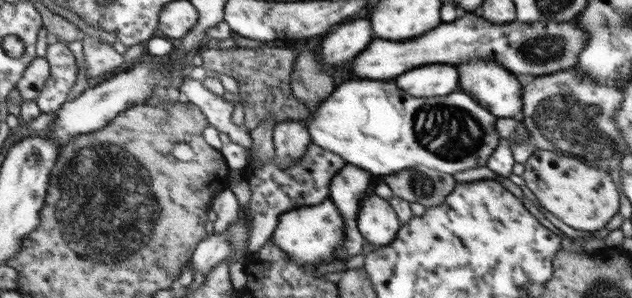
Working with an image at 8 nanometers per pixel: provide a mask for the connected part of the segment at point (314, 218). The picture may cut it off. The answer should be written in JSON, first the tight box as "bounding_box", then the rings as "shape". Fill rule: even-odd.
{"bounding_box":[270,198,345,266],"shape":[[[327,198],[323,202],[302,206],[284,212],[270,239],[277,243],[297,264],[309,263],[318,266],[337,260],[335,252],[345,241],[344,221],[339,208]]]}

